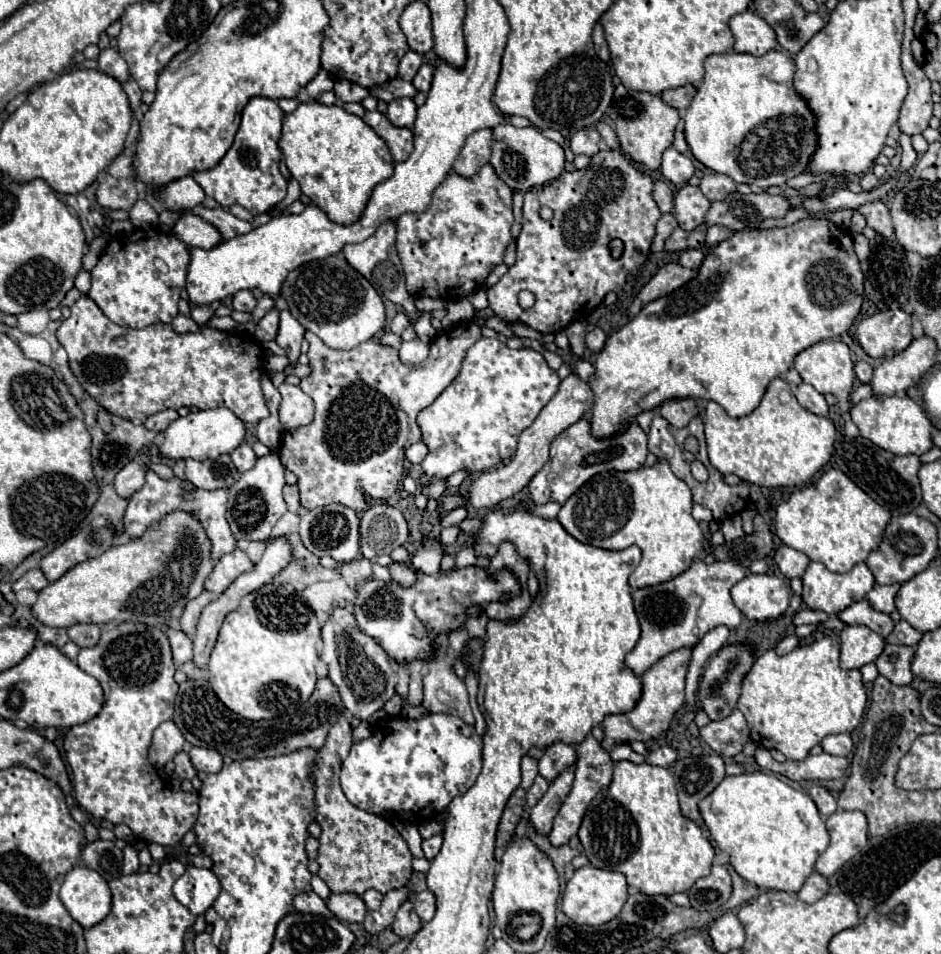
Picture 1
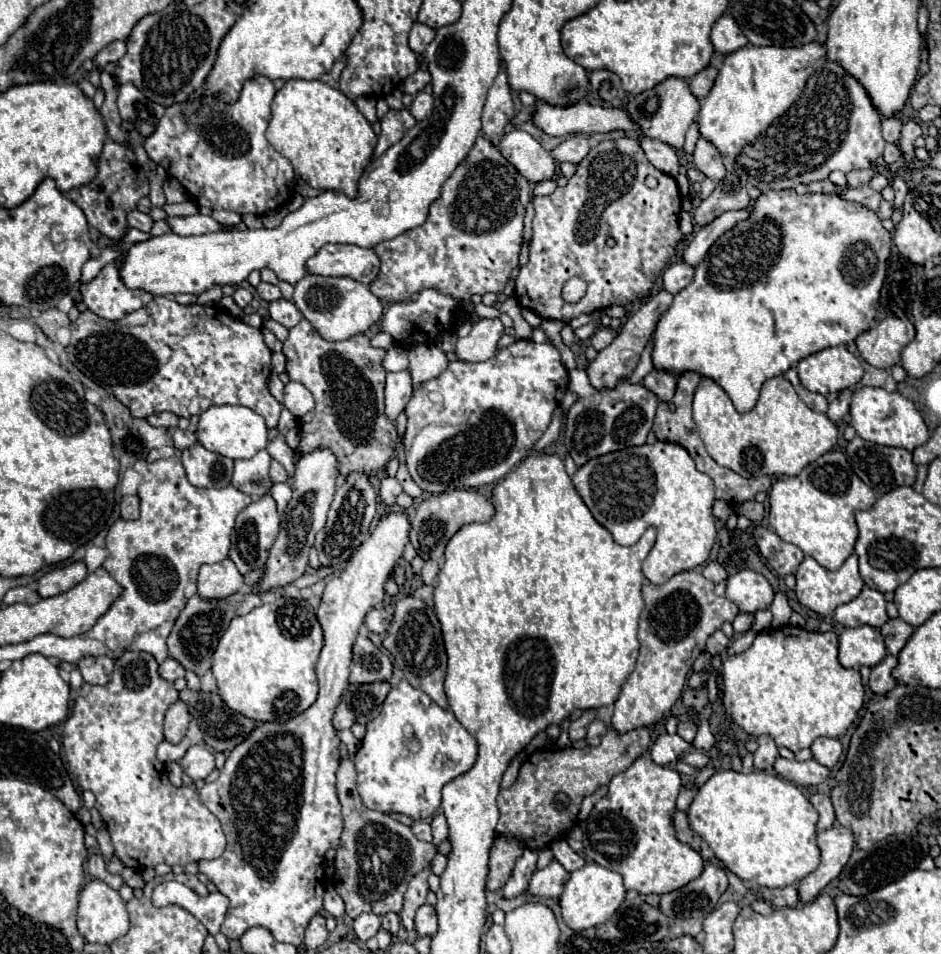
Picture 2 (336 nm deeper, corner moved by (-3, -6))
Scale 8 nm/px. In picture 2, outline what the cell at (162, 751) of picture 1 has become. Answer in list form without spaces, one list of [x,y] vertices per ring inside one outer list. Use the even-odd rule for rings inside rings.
[[[182,700],[172,704],[164,718],[164,738],[172,744],[178,744],[184,738],[190,720],[192,720],[192,716],[188,712],[188,704],[184,704]]]

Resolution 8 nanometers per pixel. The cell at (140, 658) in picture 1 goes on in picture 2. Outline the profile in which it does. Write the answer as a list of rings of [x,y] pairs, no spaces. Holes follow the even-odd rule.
[[[126,650],[118,660],[116,660],[116,668],[114,668],[114,674],[110,678],[110,682],[106,686],[92,686],[92,684],[84,684],[78,692],[78,698],[74,702],[74,708],[72,708],[72,714],[70,718],[66,720],[64,724],[64,736],[62,736],[62,746],[64,746],[64,752],[66,752],[66,760],[68,760],[68,770],[70,774],[74,776],[74,780],[78,782],[78,786],[82,790],[90,790],[94,796],[96,796],[96,808],[102,816],[102,820],[106,822],[106,830],[112,838],[112,844],[114,844],[114,856],[126,866],[126,868],[154,868],[156,864],[160,862],[166,862],[168,866],[174,866],[174,864],[180,864],[180,866],[186,866],[190,862],[200,862],[200,860],[212,860],[212,858],[218,858],[224,848],[226,848],[226,838],[224,838],[224,832],[222,832],[222,826],[218,822],[218,818],[200,802],[198,798],[198,790],[192,790],[188,786],[172,786],[168,776],[166,776],[166,770],[164,770],[164,764],[156,758],[156,746],[164,740],[162,736],[162,720],[164,720],[164,714],[168,710],[168,706],[172,706],[174,702],[178,700],[178,690],[172,686],[172,682],[160,678],[158,674],[158,662],[146,654],[146,652],[134,652],[134,650]]]

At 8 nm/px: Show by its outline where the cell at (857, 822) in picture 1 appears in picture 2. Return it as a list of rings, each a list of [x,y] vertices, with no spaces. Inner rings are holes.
[[[836,824],[824,832],[818,832],[818,848],[822,852],[820,866],[798,882],[798,896],[802,902],[814,900],[820,890],[842,872],[852,854],[854,836],[848,828]]]

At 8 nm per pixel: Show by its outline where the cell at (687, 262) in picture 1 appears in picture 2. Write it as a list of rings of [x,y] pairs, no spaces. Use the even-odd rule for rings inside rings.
[[[678,262],[678,264],[672,264],[664,270],[664,290],[668,290],[670,294],[678,294],[682,288],[686,288],[694,278],[694,268],[684,264],[684,262]]]

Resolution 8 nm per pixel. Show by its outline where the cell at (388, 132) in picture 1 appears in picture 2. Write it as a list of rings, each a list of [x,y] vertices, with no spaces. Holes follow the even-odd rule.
[[[402,108],[402,110],[390,110],[380,120],[380,124],[382,124],[382,134],[378,136],[374,156],[384,154],[392,144],[396,144],[416,124],[416,118],[410,114],[408,108]]]

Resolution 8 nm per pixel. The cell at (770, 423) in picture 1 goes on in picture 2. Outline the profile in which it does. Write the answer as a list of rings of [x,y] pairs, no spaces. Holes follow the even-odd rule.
[[[774,376],[774,378],[766,380],[762,390],[760,390],[760,398],[758,398],[756,406],[746,414],[738,414],[734,410],[734,404],[728,398],[728,394],[712,378],[702,378],[696,392],[694,392],[694,414],[692,414],[692,418],[698,426],[700,438],[706,444],[708,454],[720,466],[726,466],[726,468],[734,470],[736,474],[740,474],[744,478],[750,478],[750,476],[752,478],[760,478],[760,476],[796,476],[796,474],[802,472],[804,466],[808,466],[810,462],[820,458],[824,452],[828,452],[838,440],[838,428],[834,426],[834,422],[828,420],[826,414],[810,410],[798,398],[796,390],[792,388],[792,384],[784,376]]]

